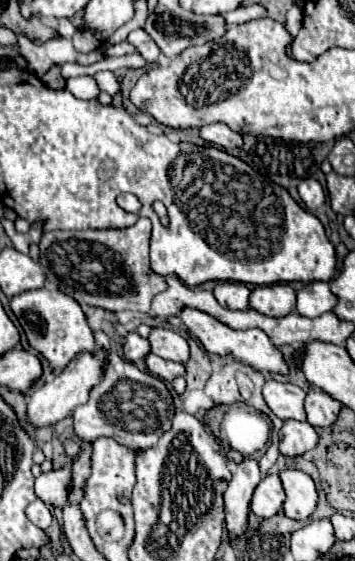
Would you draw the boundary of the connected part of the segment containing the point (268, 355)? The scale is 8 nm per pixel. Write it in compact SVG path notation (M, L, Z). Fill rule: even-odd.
M183 306L179 310L179 320L185 324L185 328L201 340L203 348L211 354L219 354L219 356L231 356L231 358L237 358L241 360L243 364L249 364L251 368L255 370L261 370L261 372L279 372L279 374L287 374L289 372L289 366L285 362L285 358L281 356L281 352L271 344L271 340L267 338L267 334L259 328L251 328L251 330L233 330L229 328L227 324L221 324L219 320L215 320L213 316L201 312L201 310L195 310L195 308L189 308L189 306Z

